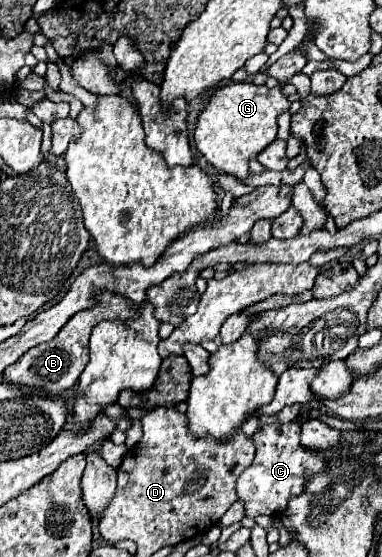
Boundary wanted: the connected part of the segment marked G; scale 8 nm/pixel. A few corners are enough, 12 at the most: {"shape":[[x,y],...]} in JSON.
{"shape":[[304,41],[268,67],[280,85],[218,87],[194,143],[218,171],[250,177],[276,139],[286,79],[308,63]]}

